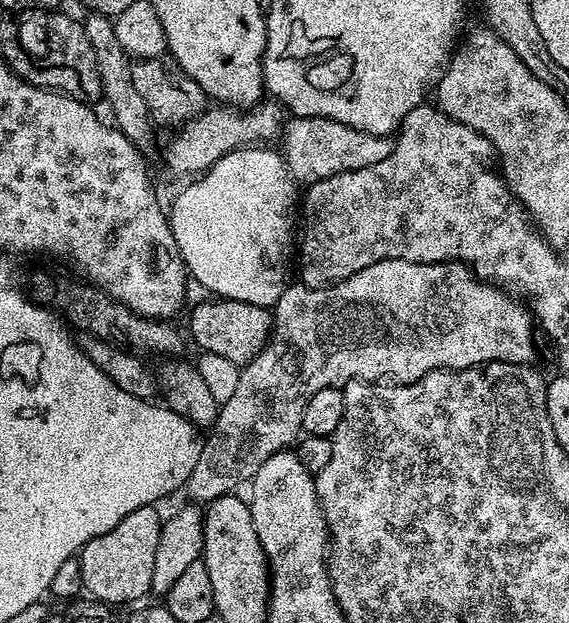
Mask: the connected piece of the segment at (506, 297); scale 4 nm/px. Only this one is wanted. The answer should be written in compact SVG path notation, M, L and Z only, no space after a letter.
M385 259L365 267L365 271L357 271L353 275L349 275L349 279L336 281L334 285L323 285L319 289L310 288L302 283L288 284L281 299L273 307L271 336L263 345L263 350L248 365L240 368L237 388L233 391L231 398L220 404L219 417L216 418L213 426L215 434L204 440L203 450L197 459L197 467L193 467L193 475L189 475L185 493L203 501L202 503L210 503L219 497L234 494L238 490L235 489L238 485L246 486L261 467L261 463L265 463L265 459L269 459L269 455L277 455L290 450L298 442L303 433L305 403L309 403L309 399L313 399L313 395L317 395L317 391L322 389L342 387L349 381L379 383L386 379L391 383L406 383L421 379L438 369L473 369L494 361L513 363L514 365L526 365L534 362L537 325L533 320L532 310L522 300L514 301L511 297L514 296L510 292L504 291L498 284L488 283L486 280L476 277L474 272L461 261L413 263L409 259Z

